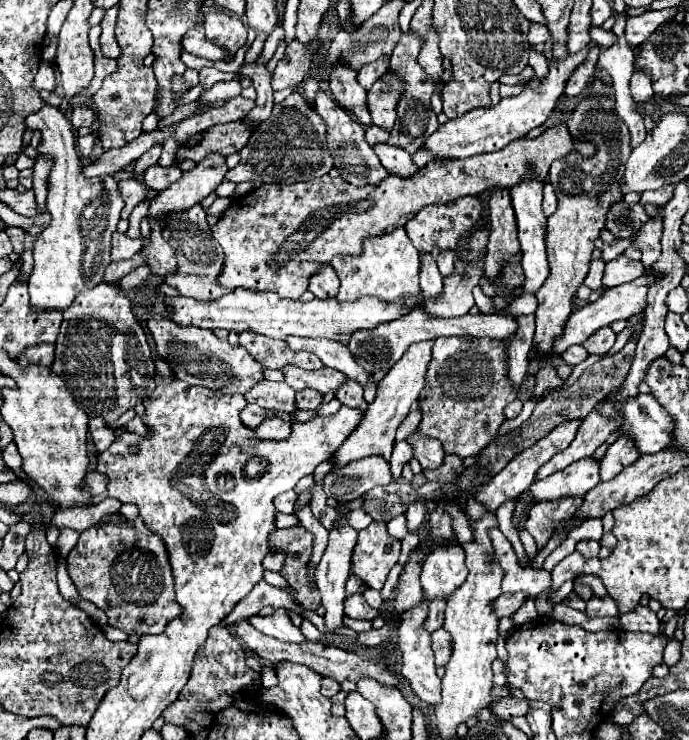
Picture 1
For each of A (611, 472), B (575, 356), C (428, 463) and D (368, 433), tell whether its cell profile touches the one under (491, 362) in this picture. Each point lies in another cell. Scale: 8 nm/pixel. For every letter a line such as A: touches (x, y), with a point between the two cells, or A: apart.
A: apart
B: apart
C: touches (434, 438)
D: touches (425, 371)

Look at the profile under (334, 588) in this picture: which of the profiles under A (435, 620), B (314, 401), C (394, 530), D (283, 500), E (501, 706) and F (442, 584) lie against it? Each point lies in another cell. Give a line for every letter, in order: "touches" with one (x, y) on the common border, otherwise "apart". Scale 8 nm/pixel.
A: apart
B: apart
C: apart
D: apart
E: apart
F: apart

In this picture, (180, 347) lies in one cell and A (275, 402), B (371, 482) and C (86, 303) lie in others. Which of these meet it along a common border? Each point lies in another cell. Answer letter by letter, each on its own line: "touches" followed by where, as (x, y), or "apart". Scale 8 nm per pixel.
A: touches (252, 385)
B: apart
C: touches (149, 336)

